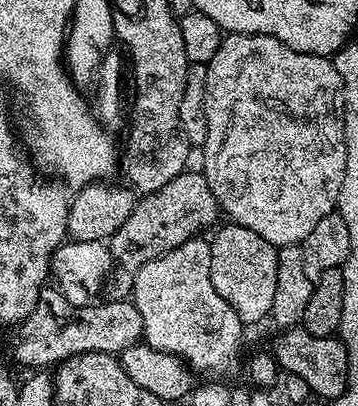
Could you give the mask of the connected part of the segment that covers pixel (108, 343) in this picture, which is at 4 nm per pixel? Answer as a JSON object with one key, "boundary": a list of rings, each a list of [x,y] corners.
{"boundary":[[[132,300],[105,301],[102,305],[90,303],[76,310],[77,317],[67,316],[60,304],[55,307],[55,323],[65,325],[65,329],[55,333],[55,360],[60,363],[66,357],[74,357],[76,353],[111,353],[120,355],[124,349],[138,344],[142,340],[145,327],[143,319]]]}

